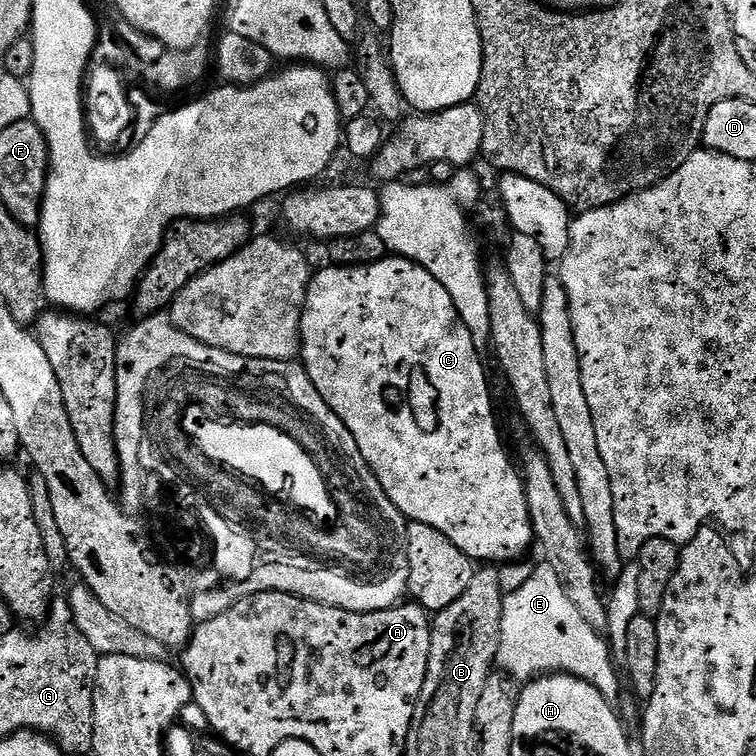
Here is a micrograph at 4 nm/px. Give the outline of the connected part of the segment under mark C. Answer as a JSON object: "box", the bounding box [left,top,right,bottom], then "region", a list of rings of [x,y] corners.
{"box":[300,254,534,562],"region":[[[389,254],[384,259],[366,266],[327,267],[321,272],[319,269],[312,277],[303,320],[300,323],[300,356],[310,382],[314,382],[314,390],[318,390],[326,406],[330,406],[330,410],[334,410],[334,414],[342,418],[346,430],[354,434],[354,442],[358,442],[362,458],[366,458],[382,490],[386,490],[386,498],[394,502],[394,506],[404,515],[405,520],[413,524],[434,526],[434,530],[442,530],[442,534],[446,534],[446,538],[450,538],[450,542],[454,542],[454,546],[458,546],[458,550],[462,550],[473,562],[518,559],[534,544],[530,510],[524,493],[524,478],[513,457],[512,460],[508,457],[508,452],[500,441],[500,428],[496,425],[496,412],[492,409],[492,392],[488,389],[488,376],[484,373],[483,362],[480,361],[482,352],[474,346],[474,338],[470,338],[470,330],[466,330],[454,306],[454,298],[450,298],[446,286],[442,286],[442,282],[438,282],[438,278],[430,274],[430,270],[395,254]]]}

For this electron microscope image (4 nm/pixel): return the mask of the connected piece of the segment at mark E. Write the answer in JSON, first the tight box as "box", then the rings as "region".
{"box":[495,561,620,700],"region":[[[541,561],[530,576],[514,591],[509,591],[503,602],[502,630],[499,631],[499,648],[495,665],[521,682],[539,675],[563,674],[582,678],[595,686],[604,697],[614,700],[620,692],[619,671],[614,663],[609,641],[586,622],[578,606],[567,597],[554,566]]]}

